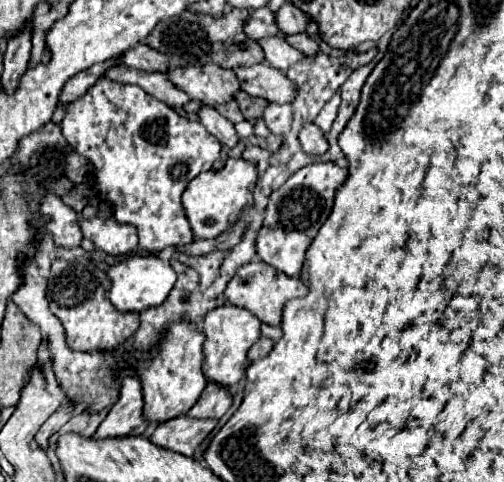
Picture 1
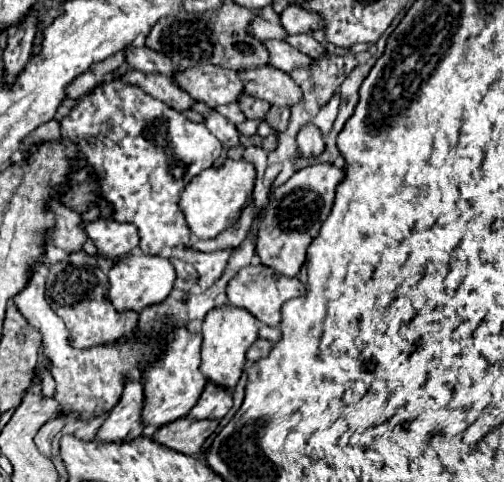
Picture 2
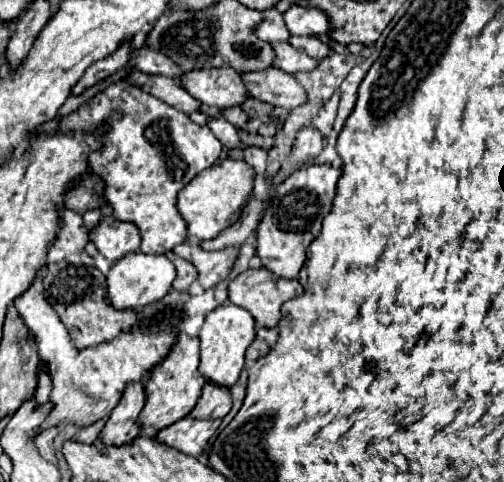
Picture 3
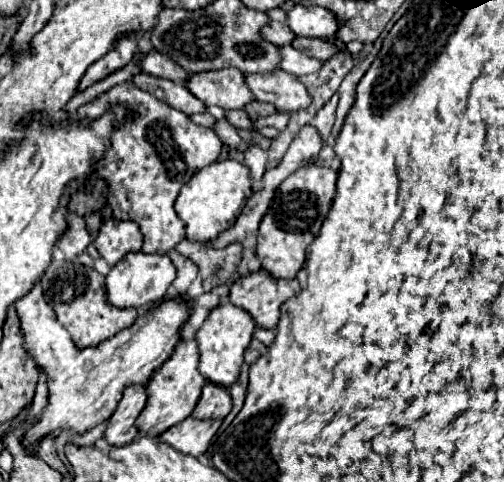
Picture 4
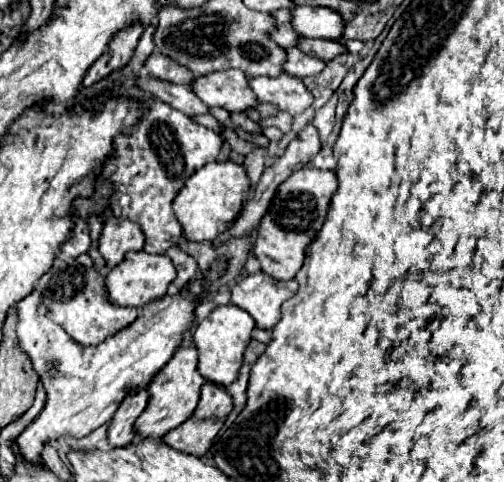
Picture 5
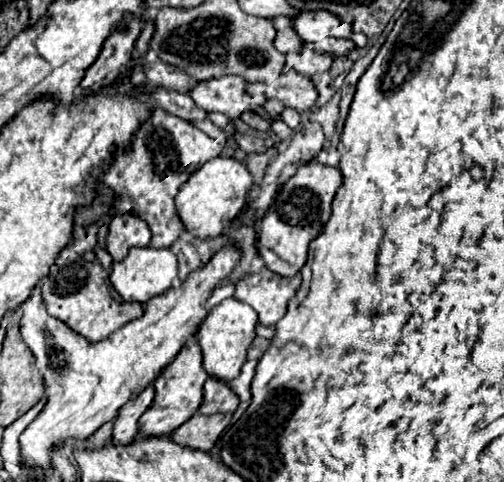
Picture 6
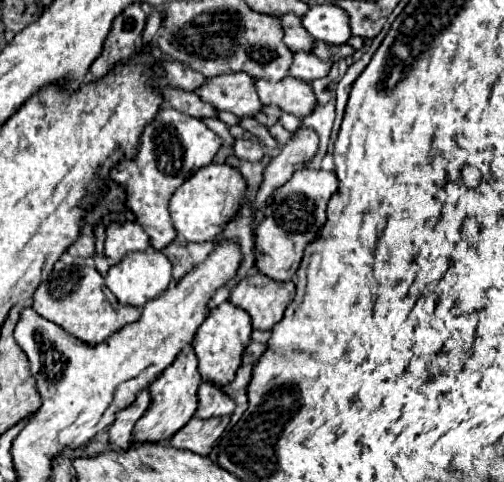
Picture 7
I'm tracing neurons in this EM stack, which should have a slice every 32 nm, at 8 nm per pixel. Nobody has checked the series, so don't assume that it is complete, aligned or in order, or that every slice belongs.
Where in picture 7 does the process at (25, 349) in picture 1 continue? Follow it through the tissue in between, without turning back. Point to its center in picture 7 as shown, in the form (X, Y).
(8, 376)

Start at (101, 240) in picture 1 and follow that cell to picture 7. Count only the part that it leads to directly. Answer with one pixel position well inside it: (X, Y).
(122, 238)

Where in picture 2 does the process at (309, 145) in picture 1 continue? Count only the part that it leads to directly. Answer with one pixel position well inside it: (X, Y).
(310, 140)

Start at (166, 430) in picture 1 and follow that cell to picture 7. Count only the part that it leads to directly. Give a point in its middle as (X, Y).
(201, 435)

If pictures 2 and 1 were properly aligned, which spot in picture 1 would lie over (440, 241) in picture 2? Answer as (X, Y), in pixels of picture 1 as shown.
(440, 241)

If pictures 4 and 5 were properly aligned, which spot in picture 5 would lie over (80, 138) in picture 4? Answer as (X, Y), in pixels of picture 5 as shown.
(80, 138)

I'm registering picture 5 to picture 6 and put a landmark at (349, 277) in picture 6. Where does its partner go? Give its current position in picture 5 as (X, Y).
(345, 281)

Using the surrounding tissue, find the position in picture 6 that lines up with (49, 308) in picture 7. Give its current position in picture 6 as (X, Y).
(53, 304)

